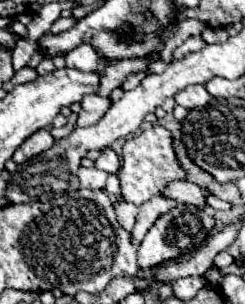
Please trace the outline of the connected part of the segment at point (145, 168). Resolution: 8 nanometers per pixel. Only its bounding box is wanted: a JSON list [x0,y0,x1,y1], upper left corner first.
[118,125,186,207]

